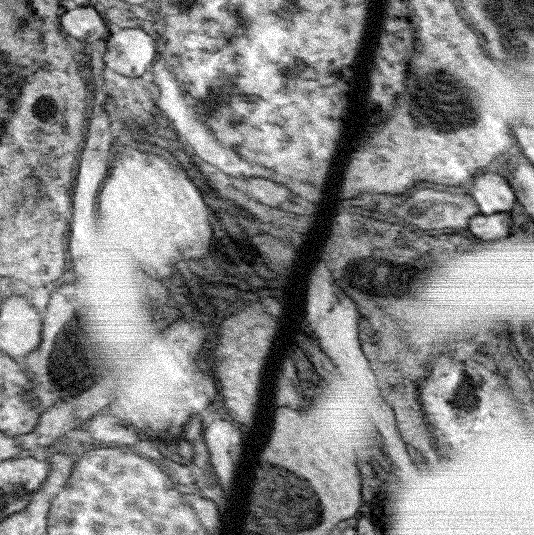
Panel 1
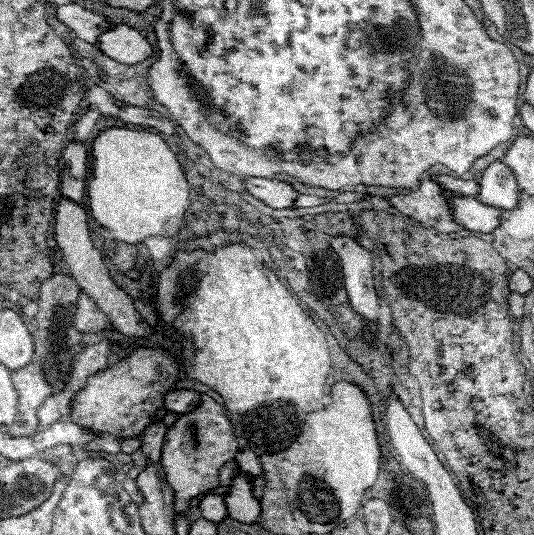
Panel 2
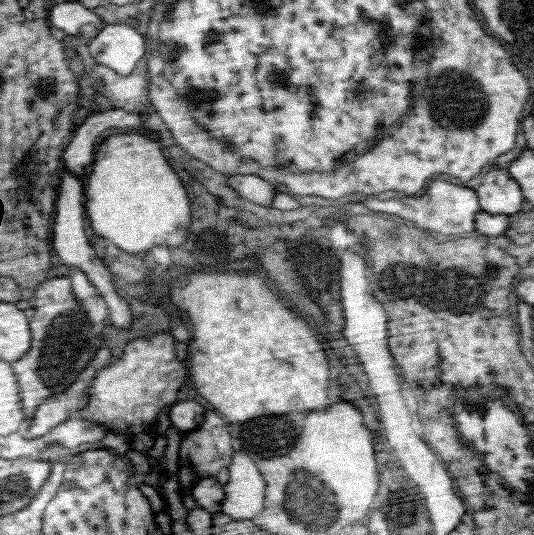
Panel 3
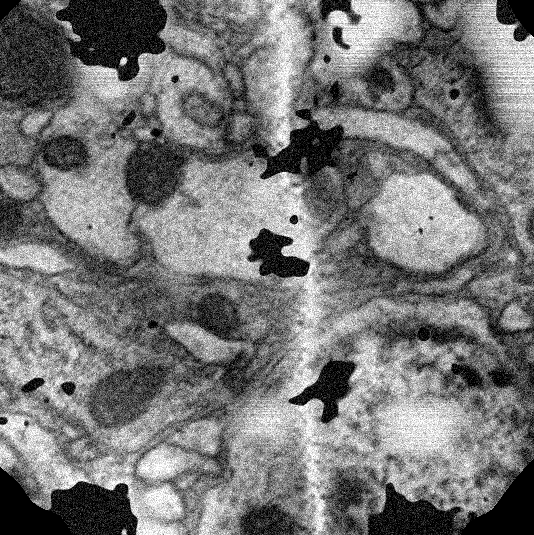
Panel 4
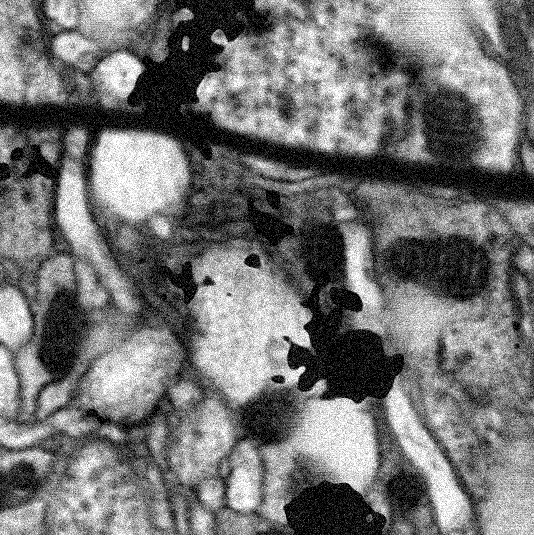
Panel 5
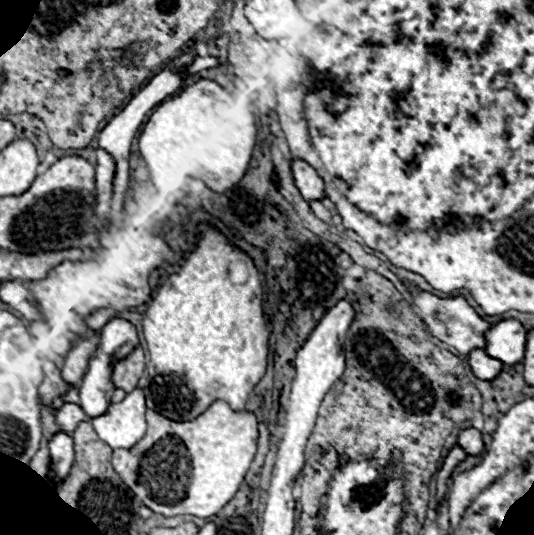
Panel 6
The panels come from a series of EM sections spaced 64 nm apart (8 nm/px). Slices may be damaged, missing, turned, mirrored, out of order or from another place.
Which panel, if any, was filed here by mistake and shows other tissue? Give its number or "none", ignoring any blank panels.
none

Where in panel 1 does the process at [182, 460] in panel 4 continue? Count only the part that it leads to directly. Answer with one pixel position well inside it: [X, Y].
[492, 228]

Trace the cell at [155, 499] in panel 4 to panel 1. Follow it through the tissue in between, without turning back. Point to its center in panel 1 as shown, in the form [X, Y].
[495, 194]

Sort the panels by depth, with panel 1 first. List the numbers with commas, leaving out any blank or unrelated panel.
1, 6, 3, 5, 2, 4

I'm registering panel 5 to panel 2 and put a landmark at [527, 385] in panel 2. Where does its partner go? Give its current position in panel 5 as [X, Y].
[528, 373]

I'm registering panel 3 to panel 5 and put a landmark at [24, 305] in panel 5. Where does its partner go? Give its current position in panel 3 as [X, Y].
[23, 324]

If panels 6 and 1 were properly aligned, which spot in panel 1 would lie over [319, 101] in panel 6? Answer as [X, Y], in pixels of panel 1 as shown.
[224, 120]

